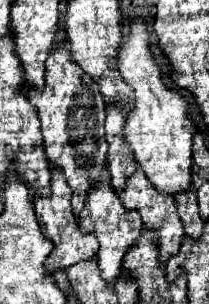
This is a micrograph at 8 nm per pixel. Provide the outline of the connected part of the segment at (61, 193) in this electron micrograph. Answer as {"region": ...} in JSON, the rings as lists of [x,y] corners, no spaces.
{"region":[[[50,170],[50,174],[52,174],[52,182],[50,182],[52,194],[50,194],[50,198],[36,196],[34,198],[34,208],[36,208],[36,218],[38,218],[42,234],[54,244],[54,250],[50,252],[48,262],[46,262],[48,274],[54,274],[56,270],[66,270],[66,268],[70,268],[72,264],[76,264],[80,260],[94,258],[96,252],[98,252],[98,240],[92,234],[82,236],[82,232],[78,228],[78,222],[72,214],[72,206],[70,206],[72,190],[68,188],[68,184],[64,180],[64,174],[60,170]]]}

